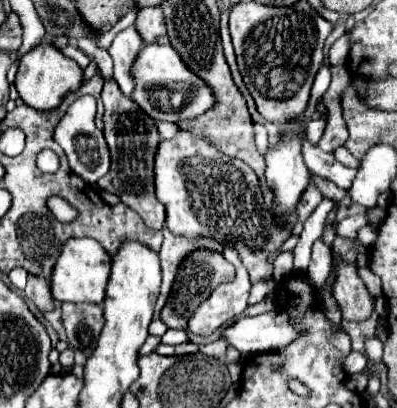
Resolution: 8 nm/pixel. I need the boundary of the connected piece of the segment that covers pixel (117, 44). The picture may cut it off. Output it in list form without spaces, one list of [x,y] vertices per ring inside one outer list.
[[[135,26],[125,28],[123,32],[119,32],[113,40],[113,44],[109,46],[109,54],[115,62],[115,82],[119,84],[121,92],[131,96],[133,88],[135,88],[135,80],[131,76],[131,68],[135,64],[135,56],[139,56],[143,48],[143,40],[139,36],[139,32],[135,30]]]

